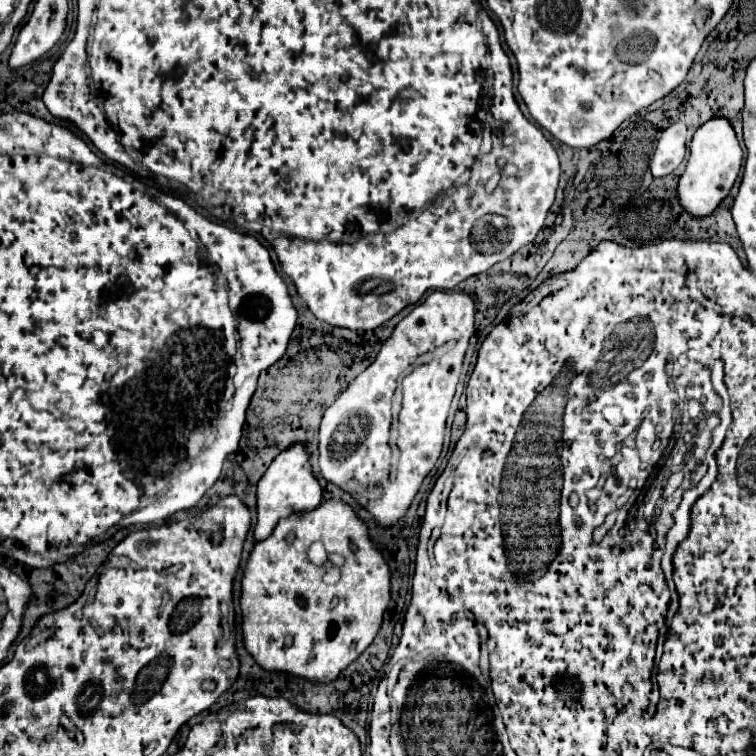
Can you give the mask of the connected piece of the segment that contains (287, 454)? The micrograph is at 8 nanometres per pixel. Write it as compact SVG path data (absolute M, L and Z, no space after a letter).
M295 442L275 456L275 460L271 462L271 466L267 468L267 472L263 474L263 478L257 484L255 540L259 542L259 540L267 538L281 518L289 516L295 510L309 510L309 508L317 506L321 500L323 500L323 488L311 470L307 444Z

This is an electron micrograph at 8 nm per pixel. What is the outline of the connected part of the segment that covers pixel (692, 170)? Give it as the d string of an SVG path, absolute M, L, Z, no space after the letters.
M713 116L703 126L699 126L689 150L691 156L677 186L679 202L693 216L707 216L719 206L719 202L729 194L731 186L735 184L745 152L737 140L733 126L723 116Z

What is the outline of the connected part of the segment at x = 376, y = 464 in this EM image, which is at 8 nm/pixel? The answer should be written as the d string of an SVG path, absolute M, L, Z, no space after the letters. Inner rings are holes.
M433 290L433 292L429 292L427 300L423 300L421 304L417 304L417 306L395 326L393 334L383 342L383 346L381 346L379 354L377 354L375 362L373 362L367 370L363 370L363 372L349 384L349 388L335 400L335 404L333 404L331 408L325 410L325 416L323 416L321 428L319 428L319 466L321 466L321 474L323 474L323 478L327 478L329 482L341 486L345 492L355 494L357 502L359 502L361 506L365 506L365 508L375 516L375 520L377 520L381 526L393 526L397 520L401 520L401 518L405 516L407 508L411 506L413 496L417 494L417 490L419 490L419 486L421 486L421 480L429 474L429 470L435 466L435 462L437 462L437 458L439 458L439 454L441 454L441 448L443 448L443 430L445 430L445 420L447 420L449 404L451 404L453 394L455 394L455 386L457 386L457 380L459 380L459 374L461 374L461 364L463 364L463 356L465 356L465 350L467 350L469 338L475 334L475 318L473 318L473 316L475 316L475 302L473 302L473 298L471 298L469 294L465 294L465 292L451 292L451 290ZM447 342L453 342L453 348L449 348L443 356L437 356L437 358L433 358L433 360L429 360L429 362L423 362L423 364L415 366L413 372L405 376L407 366L411 366L411 364L415 362L417 356L421 356L421 354L425 354L425 352L433 352L433 350L437 350L437 348L445 346Z

